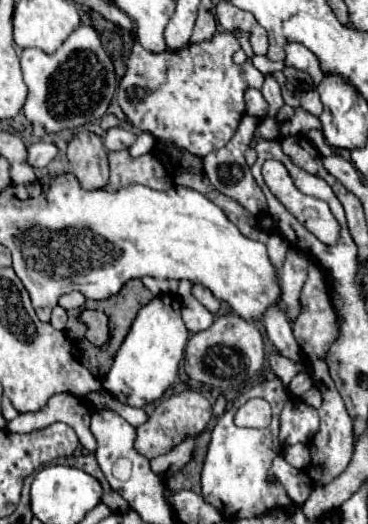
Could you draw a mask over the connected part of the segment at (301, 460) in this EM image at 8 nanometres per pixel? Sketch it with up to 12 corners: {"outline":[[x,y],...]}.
{"outline":[[305,444],[285,448],[285,460],[295,468],[307,468],[311,454]]}

